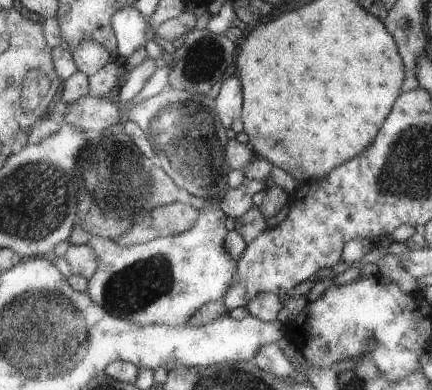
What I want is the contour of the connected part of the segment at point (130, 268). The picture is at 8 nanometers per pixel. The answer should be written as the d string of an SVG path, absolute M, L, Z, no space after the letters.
M226 191L222 192L215 198L209 198L212 203L209 206L206 206L203 210L199 210L200 218L197 220L197 223L191 229L174 236L155 238L154 240L142 244L127 247L121 247L115 240L107 239L103 236L92 236L87 244L97 252L100 266L99 269L90 277L87 293L95 300L95 303L104 307L105 310L110 311L113 315L132 321L138 326L178 326L185 323L191 315L197 313L203 305L207 305L207 303L211 303L211 301L221 300L222 297L225 297L225 294L230 290L230 287L234 285L240 262L240 259L238 260L231 257L231 254L226 248L226 237L228 236L228 231L227 227L225 227L225 223L227 223L228 215L221 209L221 199L225 195Z

